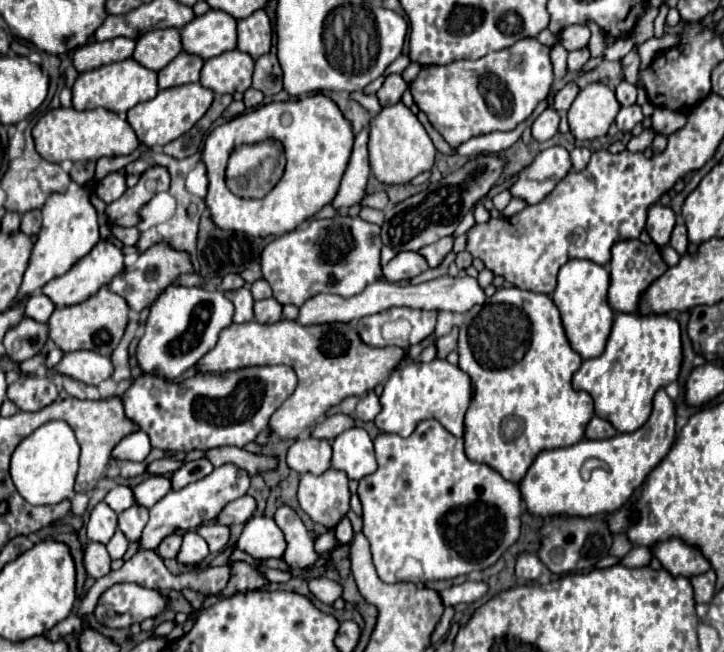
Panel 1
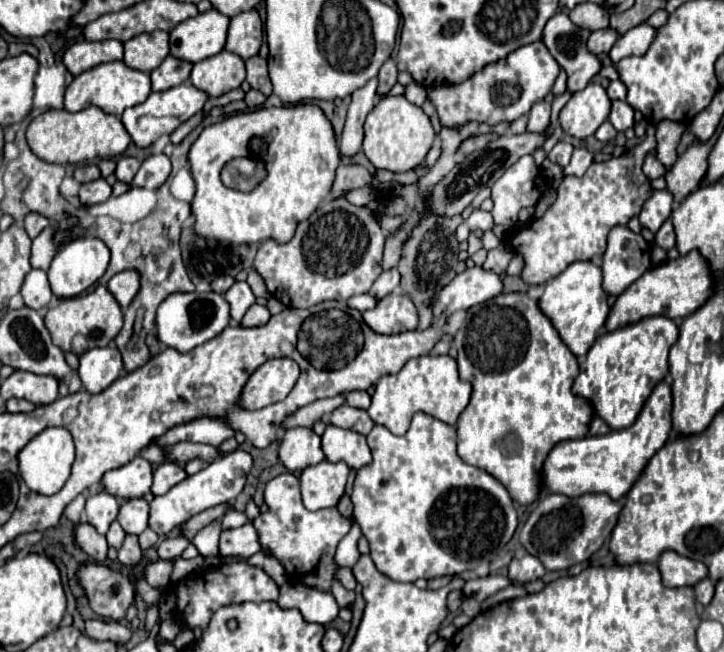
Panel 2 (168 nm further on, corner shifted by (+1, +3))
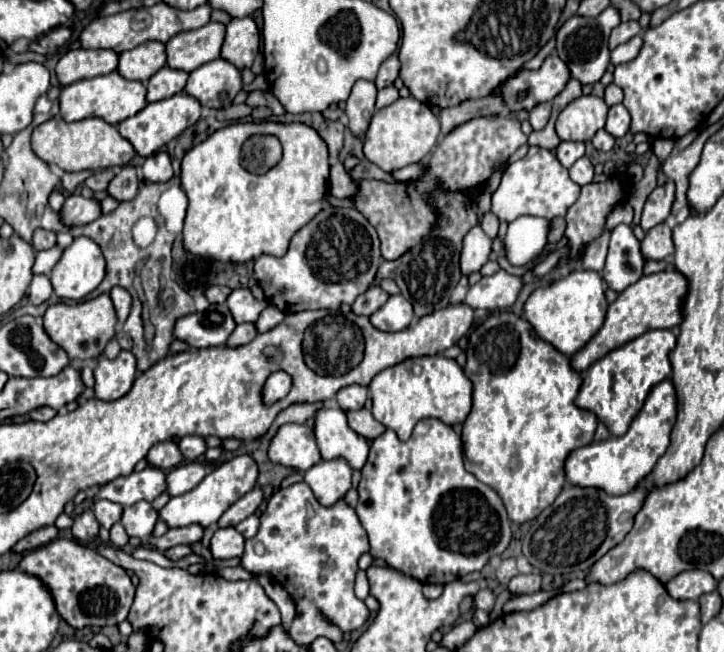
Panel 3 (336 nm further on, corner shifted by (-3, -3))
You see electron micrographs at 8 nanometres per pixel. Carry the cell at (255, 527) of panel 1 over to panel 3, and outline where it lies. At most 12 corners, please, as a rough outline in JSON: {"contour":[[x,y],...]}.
{"contour":[[233,527],[215,531],[215,559],[241,557],[245,537]]}

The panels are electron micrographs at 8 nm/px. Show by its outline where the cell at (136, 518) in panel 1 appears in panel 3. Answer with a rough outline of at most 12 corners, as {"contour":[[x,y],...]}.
{"contour":[[151,503],[125,507],[121,525],[145,539],[159,515]]}

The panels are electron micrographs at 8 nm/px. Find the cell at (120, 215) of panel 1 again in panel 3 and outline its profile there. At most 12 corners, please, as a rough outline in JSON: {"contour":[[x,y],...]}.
{"contour":[[165,151],[149,155],[141,167],[143,181],[165,183],[173,177]]}

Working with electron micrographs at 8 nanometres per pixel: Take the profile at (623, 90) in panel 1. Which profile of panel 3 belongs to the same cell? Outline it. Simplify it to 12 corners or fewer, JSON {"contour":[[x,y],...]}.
{"contour":[[615,83],[605,89],[605,103],[623,103],[623,91]]}

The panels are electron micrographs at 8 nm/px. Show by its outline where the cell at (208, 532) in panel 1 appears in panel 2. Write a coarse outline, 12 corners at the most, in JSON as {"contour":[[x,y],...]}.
{"contour":[[229,511],[221,517],[223,529],[251,523],[245,513]]}

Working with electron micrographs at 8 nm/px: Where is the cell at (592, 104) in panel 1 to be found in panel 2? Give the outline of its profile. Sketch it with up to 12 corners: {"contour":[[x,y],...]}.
{"contour":[[597,83],[571,95],[559,113],[567,135],[587,139],[611,101]]}

